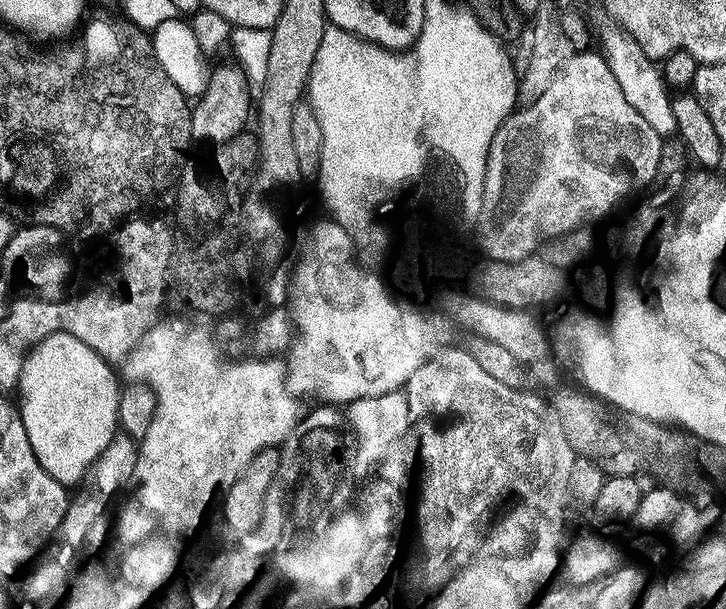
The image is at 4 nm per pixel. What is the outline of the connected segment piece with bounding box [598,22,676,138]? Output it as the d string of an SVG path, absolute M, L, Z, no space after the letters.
M615 22L609 25L609 28L598 32L598 44L600 40L598 48L610 66L614 78L618 78L618 86L622 86L622 94L626 94L626 102L630 102L630 106L634 106L634 110L638 110L638 114L642 114L642 118L646 118L646 122L654 126L659 136L662 138L668 138L670 134L672 136L676 132L676 122L671 110L670 88L664 79L663 71L658 67L657 61L647 56L642 46L638 46L638 42L630 38L625 28L621 28Z

